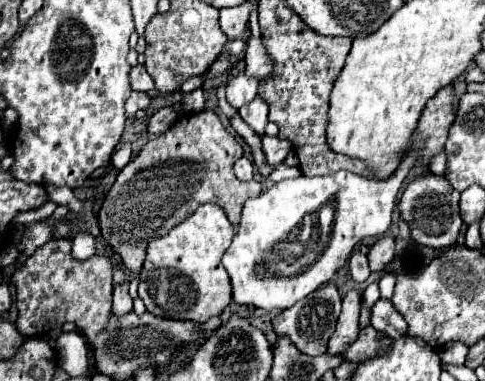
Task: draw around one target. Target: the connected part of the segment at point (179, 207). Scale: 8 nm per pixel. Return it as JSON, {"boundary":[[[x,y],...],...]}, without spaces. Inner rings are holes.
{"boundary":[[[207,109],[197,115],[181,115],[169,131],[147,141],[131,157],[117,175],[99,211],[101,235],[121,255],[127,271],[139,273],[147,243],[165,235],[203,203],[217,203],[233,225],[239,223],[243,203],[261,193],[261,183],[245,183],[235,177],[233,163],[241,153],[241,143]]]}

